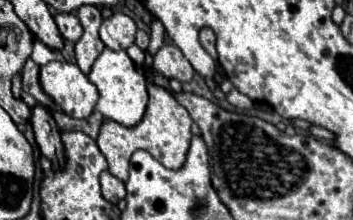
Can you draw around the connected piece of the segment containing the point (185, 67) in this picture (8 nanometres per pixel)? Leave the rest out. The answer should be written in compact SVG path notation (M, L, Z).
M164 45L154 55L154 69L168 79L178 79L180 83L186 83L192 79L194 69L190 61L182 55L182 51L176 45Z

